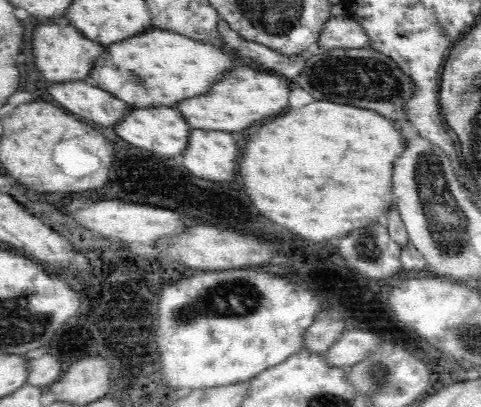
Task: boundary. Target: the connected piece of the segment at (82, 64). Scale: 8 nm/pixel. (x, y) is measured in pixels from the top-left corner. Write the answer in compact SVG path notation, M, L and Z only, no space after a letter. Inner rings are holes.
M54 23L46 26L31 24L29 34L32 36L37 70L43 73L49 82L53 82L53 85L65 85L77 81L88 82L97 68L97 58L107 56L105 54L107 50L103 46L87 38L72 24L68 26L58 26Z

